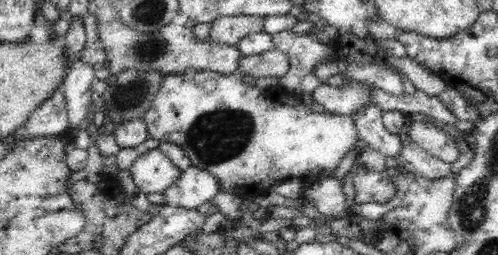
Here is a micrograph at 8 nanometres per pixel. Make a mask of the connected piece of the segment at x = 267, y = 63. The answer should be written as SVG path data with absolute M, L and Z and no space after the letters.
M274 48L255 56L243 56L242 65L235 74L239 76L247 75L255 79L267 77L280 79L288 73L290 67L291 62L289 62L289 58L285 56L285 53Z

